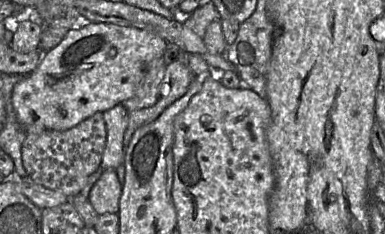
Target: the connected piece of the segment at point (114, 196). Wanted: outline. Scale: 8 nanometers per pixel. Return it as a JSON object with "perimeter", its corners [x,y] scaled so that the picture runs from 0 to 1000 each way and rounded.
{"perimeter":[[[275,722],[239,799],[229,855],[255,919],[306,915],[317,791],[299,722]]]}

